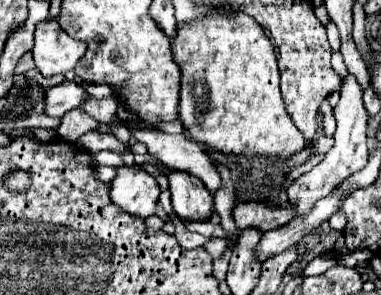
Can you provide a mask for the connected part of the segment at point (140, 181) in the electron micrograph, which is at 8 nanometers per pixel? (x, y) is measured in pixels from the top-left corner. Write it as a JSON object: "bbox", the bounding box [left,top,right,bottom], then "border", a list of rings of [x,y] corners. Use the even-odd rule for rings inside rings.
{"bbox":[111,166,161,220],"border":[[[123,166],[117,170],[115,180],[111,182],[113,204],[117,204],[127,214],[137,216],[141,220],[155,214],[159,194],[161,188],[157,180],[141,168]]]}

